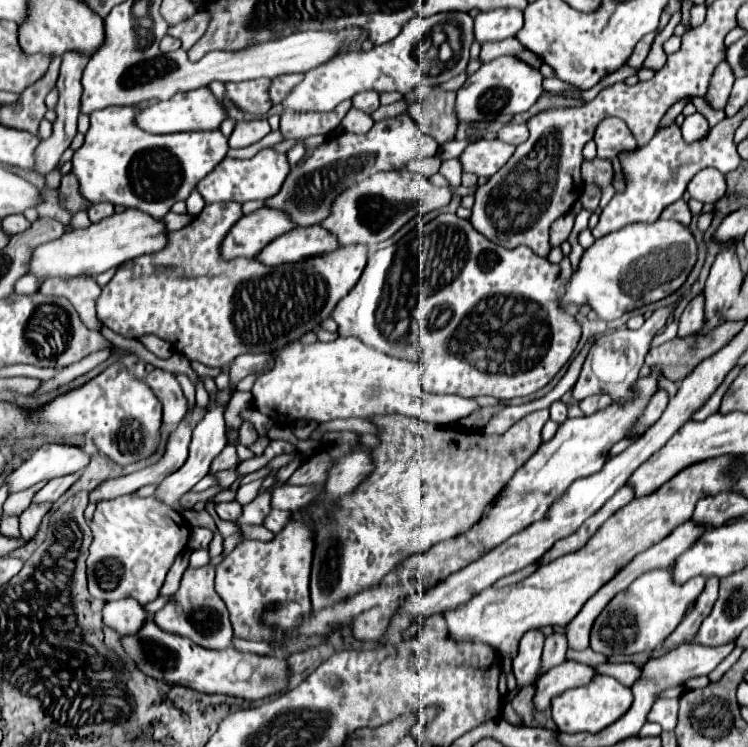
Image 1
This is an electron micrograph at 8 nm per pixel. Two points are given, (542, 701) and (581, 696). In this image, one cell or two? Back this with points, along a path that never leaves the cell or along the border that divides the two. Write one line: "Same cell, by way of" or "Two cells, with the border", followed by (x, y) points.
Two cells, with the border (550, 709), (551, 700), (556, 695), (576, 687), (582, 687), (582, 685), (588, 685), (599, 674)

